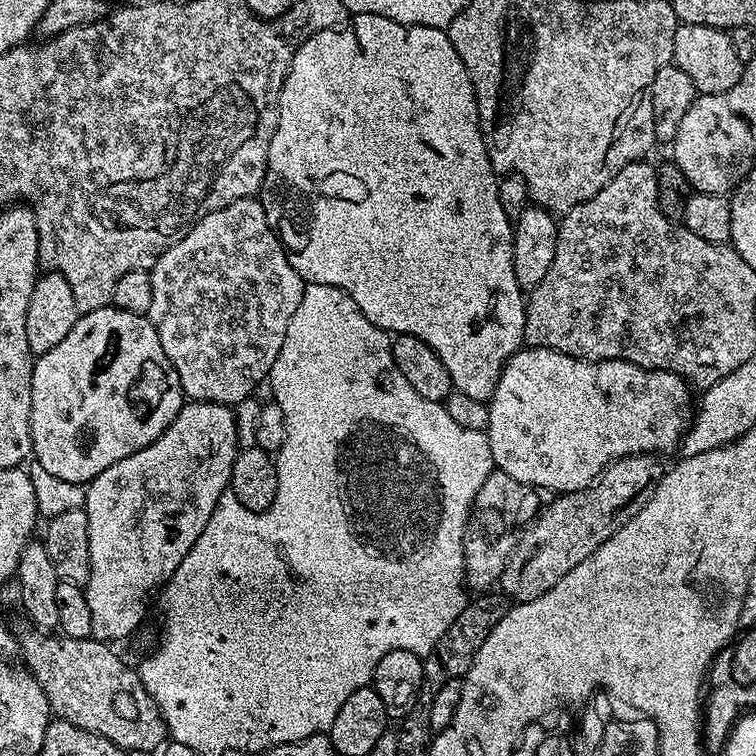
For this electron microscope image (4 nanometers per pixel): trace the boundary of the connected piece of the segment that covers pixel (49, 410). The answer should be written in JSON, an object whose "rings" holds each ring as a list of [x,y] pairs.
{"rings":[[[115,306],[85,312],[79,320],[74,322],[74,330],[70,330],[70,334],[66,334],[66,338],[62,338],[62,342],[58,342],[58,346],[54,346],[54,350],[46,350],[46,354],[35,357],[32,365],[32,393],[30,394],[32,456],[35,463],[42,465],[49,474],[63,478],[65,482],[87,485],[88,481],[94,479],[98,474],[102,474],[102,470],[114,466],[114,462],[122,462],[122,458],[130,458],[130,454],[150,446],[154,442],[154,438],[161,436],[170,426],[170,422],[174,422],[174,418],[180,413],[185,403],[186,397],[178,374],[174,370],[170,358],[166,358],[166,350],[162,350],[162,338],[158,338],[158,330],[147,316],[139,316]]]}

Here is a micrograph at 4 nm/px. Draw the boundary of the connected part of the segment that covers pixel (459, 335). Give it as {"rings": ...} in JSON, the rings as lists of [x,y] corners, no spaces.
{"rings":[[[353,15],[347,26],[323,28],[302,42],[290,62],[280,91],[278,126],[270,142],[268,169],[258,199],[266,210],[270,226],[284,245],[290,266],[294,266],[305,282],[340,288],[350,298],[354,298],[354,306],[358,306],[358,310],[362,310],[362,314],[366,314],[374,326],[386,333],[422,338],[422,342],[426,342],[426,346],[430,346],[430,350],[442,358],[442,366],[450,370],[455,391],[467,394],[469,398],[485,402],[491,400],[504,363],[520,351],[524,344],[526,296],[518,286],[518,278],[514,278],[514,224],[506,218],[502,202],[498,202],[498,174],[492,169],[484,135],[480,133],[474,86],[445,29],[393,24],[390,18],[381,16]]]}

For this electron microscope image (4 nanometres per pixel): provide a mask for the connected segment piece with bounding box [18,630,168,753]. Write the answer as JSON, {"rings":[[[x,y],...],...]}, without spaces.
{"rings":[[[27,630],[18,636],[18,652],[24,661],[23,667],[32,673],[46,694],[46,702],[50,706],[52,716],[57,720],[65,720],[87,732],[97,732],[102,738],[114,742],[125,753],[152,752],[168,736],[168,727],[164,724],[162,714],[150,698],[150,694],[142,686],[139,671],[128,664],[115,652],[111,643],[91,638],[69,640],[59,638],[39,630]]]}

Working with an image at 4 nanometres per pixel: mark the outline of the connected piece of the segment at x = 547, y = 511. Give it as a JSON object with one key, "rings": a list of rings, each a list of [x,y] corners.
{"rings":[[[639,452],[633,456],[624,456],[620,460],[614,460],[588,488],[577,492],[566,492],[552,498],[552,501],[541,507],[535,520],[527,525],[523,533],[524,545],[521,548],[513,547],[508,554],[508,560],[504,564],[504,573],[500,575],[499,587],[505,593],[513,594],[521,588],[524,600],[533,600],[554,582],[558,582],[582,558],[590,558],[606,538],[610,538],[650,498],[650,494],[656,489],[656,483],[664,475],[665,465],[660,465],[655,455]]]}

